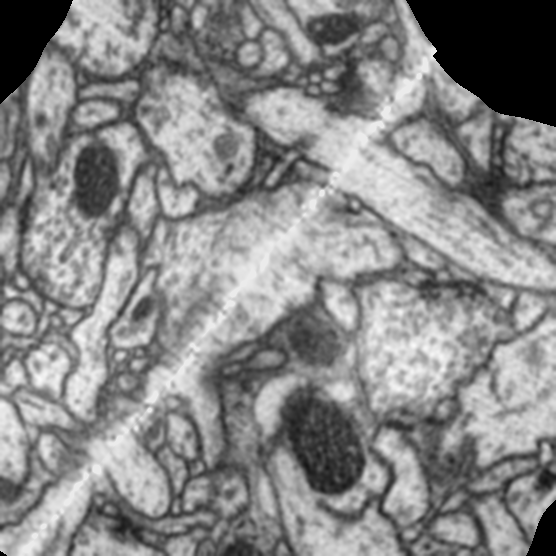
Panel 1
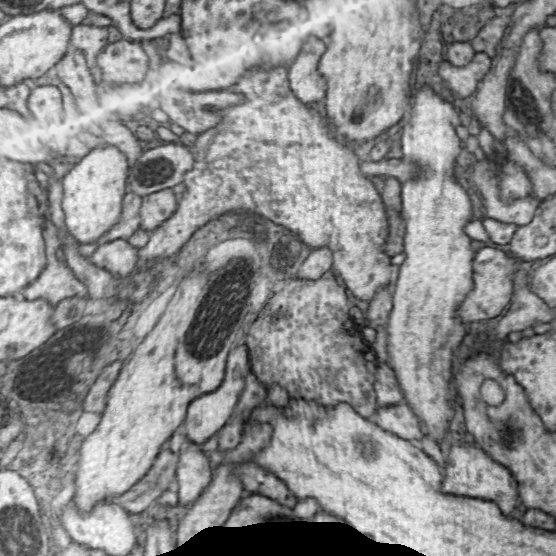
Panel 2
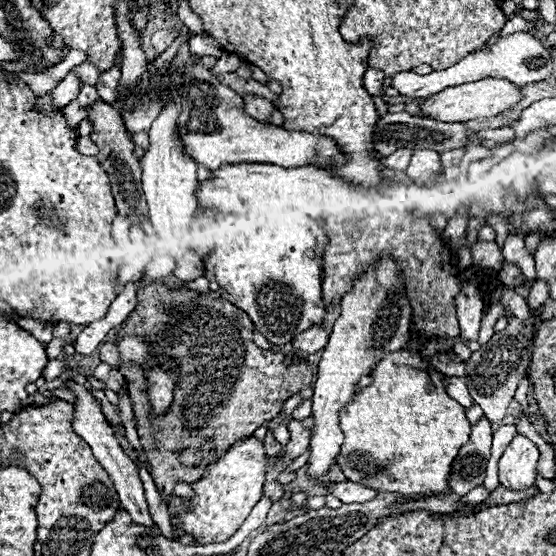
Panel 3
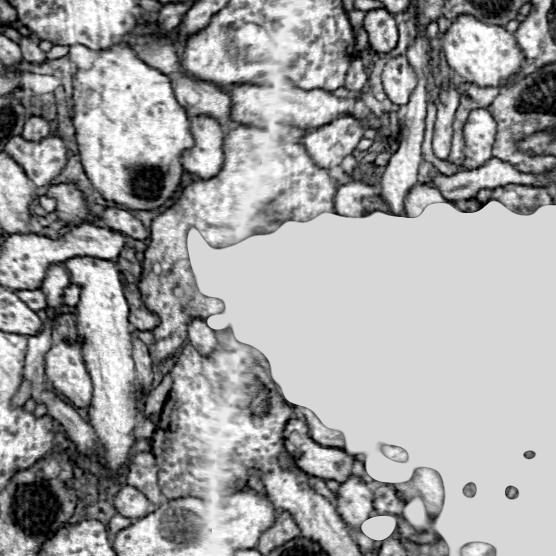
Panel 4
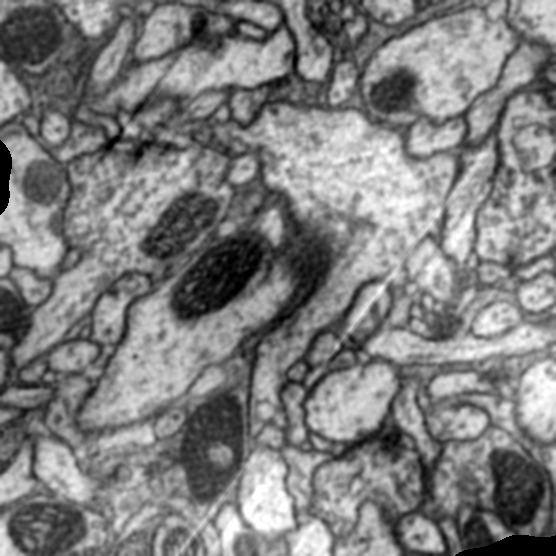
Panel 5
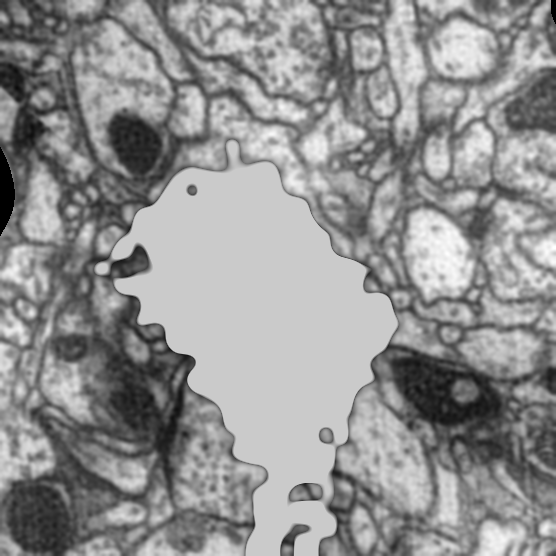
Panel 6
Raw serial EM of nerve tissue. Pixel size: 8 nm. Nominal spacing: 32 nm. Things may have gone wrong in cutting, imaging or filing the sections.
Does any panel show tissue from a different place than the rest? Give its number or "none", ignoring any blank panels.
3

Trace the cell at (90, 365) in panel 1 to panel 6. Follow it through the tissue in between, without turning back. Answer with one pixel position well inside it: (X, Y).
(217, 76)

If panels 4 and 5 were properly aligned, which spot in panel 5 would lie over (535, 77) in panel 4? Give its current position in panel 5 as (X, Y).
(531, 465)

